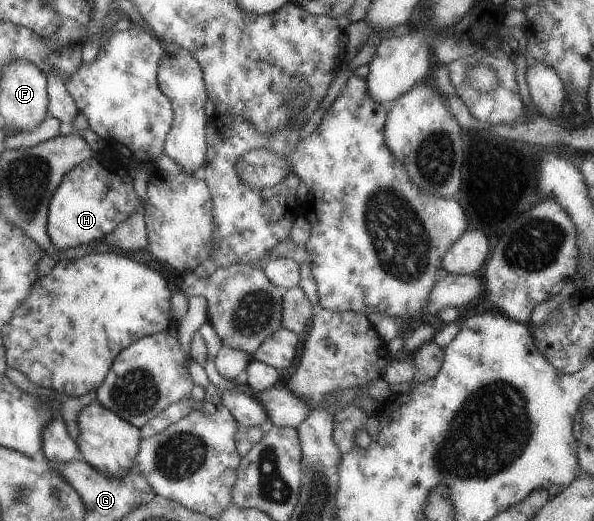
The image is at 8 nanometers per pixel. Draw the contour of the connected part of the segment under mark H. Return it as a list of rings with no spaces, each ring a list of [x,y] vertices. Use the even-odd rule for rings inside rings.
[[[93,156],[67,172],[55,189],[47,219],[50,241],[61,251],[103,240],[133,214],[138,203],[129,172],[108,170]]]

